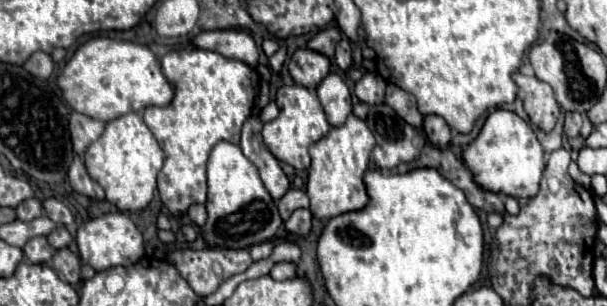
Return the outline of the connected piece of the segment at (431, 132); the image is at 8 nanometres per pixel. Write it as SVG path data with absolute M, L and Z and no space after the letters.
M427 115L425 117L425 125L423 125L429 141L441 149L445 149L451 141L451 129L447 125L447 121L443 121L443 117L439 115Z

